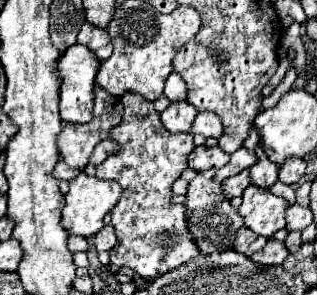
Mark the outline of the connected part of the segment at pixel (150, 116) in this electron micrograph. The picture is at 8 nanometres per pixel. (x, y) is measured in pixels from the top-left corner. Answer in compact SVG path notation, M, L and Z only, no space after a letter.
M126 91L120 101L124 105L122 123L110 129L110 139L118 143L118 151L96 165L98 179L112 179L122 187L122 197L110 211L120 241L118 247L112 249L110 263L116 267L130 267L140 277L156 279L158 275L200 255L186 229L184 207L170 203L170 185L186 169L186 159L194 149L194 143L190 135L166 131L160 113L148 99L142 99L142 95L130 95L130 91Z

